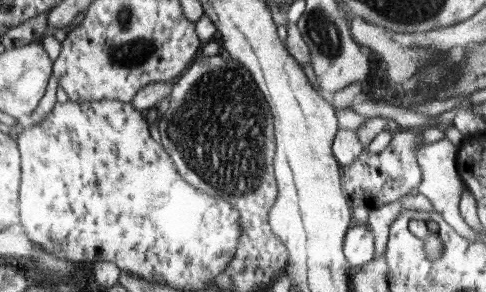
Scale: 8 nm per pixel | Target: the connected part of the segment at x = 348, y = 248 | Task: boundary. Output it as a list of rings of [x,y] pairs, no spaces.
[[[353,223],[347,229],[343,239],[343,252],[350,266],[363,266],[374,258],[373,233],[366,224]]]

